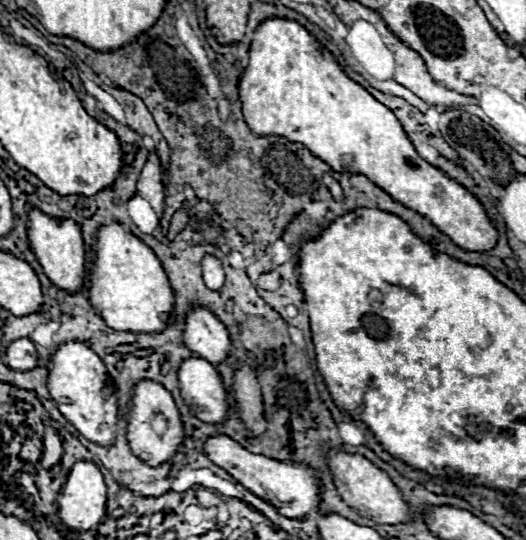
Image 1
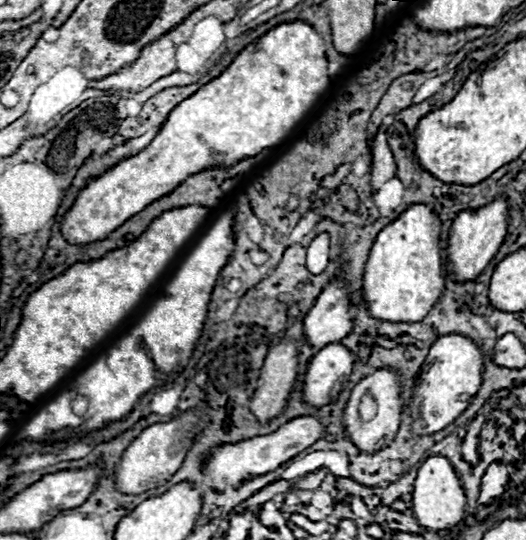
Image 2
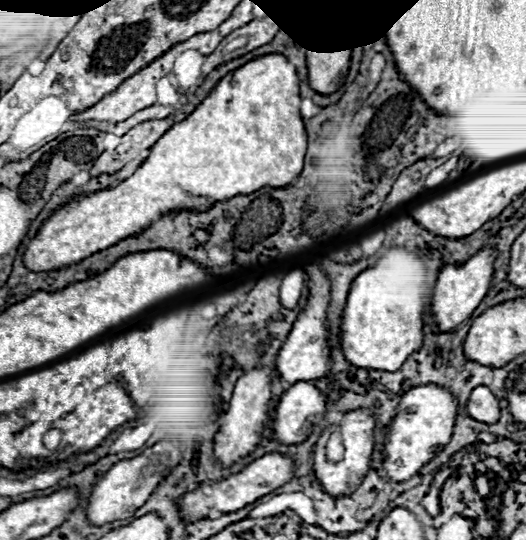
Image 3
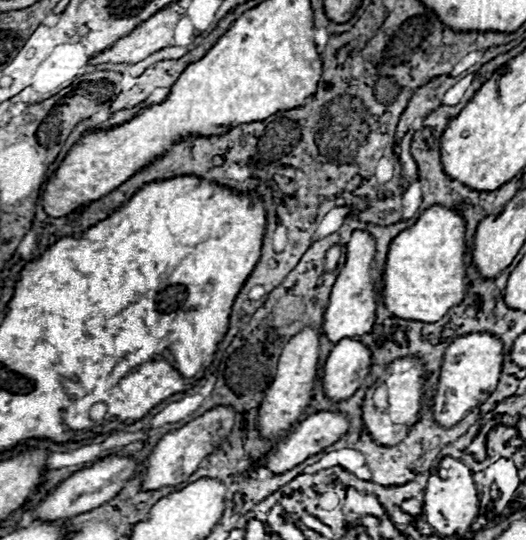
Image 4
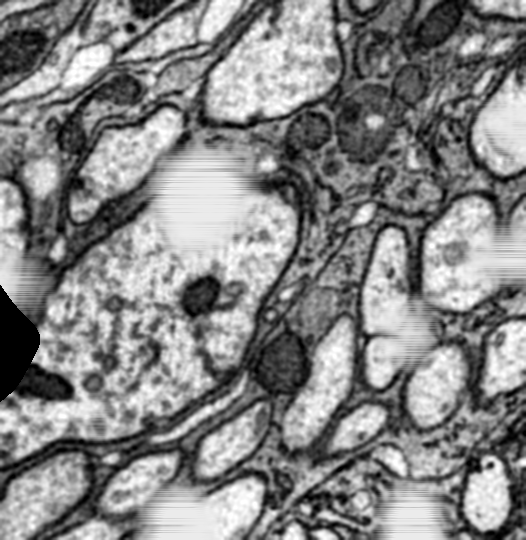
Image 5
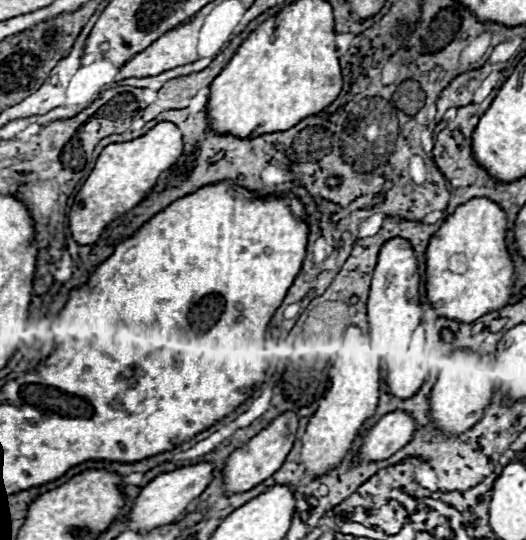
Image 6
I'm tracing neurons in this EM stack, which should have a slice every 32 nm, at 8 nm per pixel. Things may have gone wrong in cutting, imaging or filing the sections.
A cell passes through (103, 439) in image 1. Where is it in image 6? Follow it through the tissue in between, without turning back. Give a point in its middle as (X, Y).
(523, 361)

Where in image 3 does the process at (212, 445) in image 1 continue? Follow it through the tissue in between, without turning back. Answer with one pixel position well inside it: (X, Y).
(266, 474)

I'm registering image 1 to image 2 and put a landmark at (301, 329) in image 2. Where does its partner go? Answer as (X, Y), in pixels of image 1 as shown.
(228, 345)

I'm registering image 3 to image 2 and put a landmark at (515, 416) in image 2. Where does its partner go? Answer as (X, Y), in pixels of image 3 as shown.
(480, 471)

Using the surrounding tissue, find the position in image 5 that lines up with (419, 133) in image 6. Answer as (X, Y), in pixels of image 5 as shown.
(418, 122)

